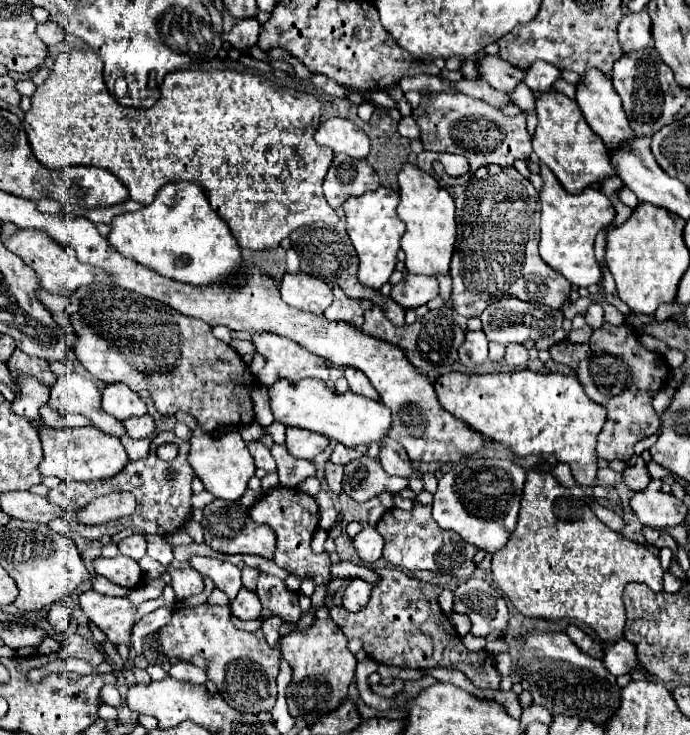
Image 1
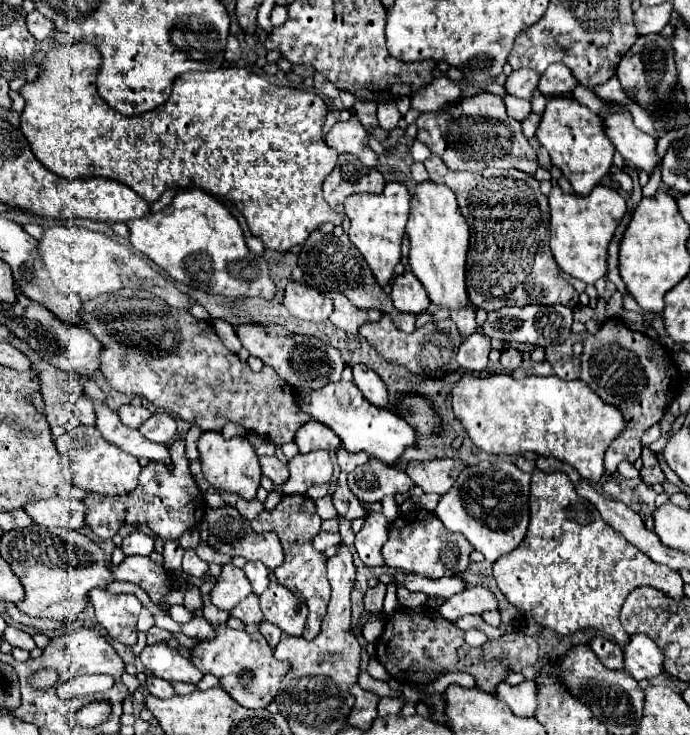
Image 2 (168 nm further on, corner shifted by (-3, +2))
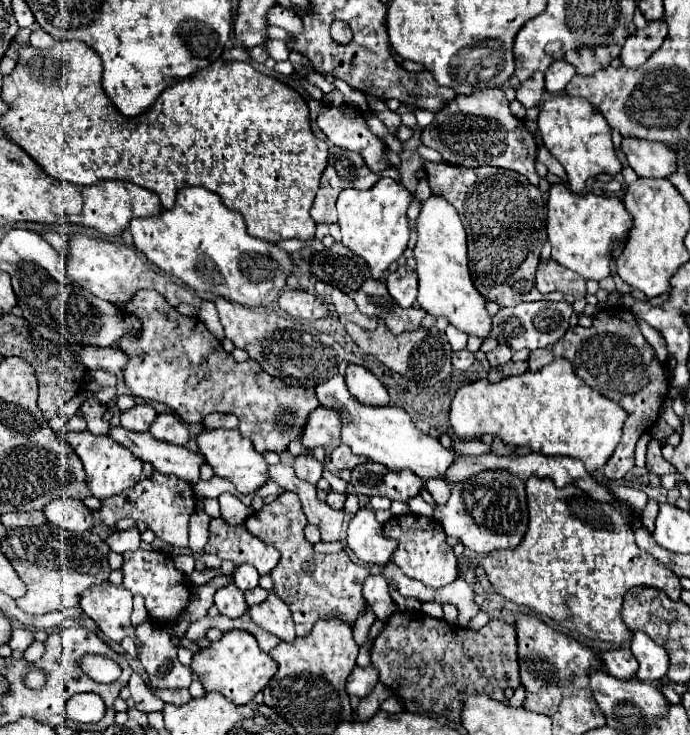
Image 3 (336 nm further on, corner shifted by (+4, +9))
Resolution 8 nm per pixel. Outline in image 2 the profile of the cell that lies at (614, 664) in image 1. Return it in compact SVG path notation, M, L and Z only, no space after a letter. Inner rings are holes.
M633 634L629 644L623 648L623 654L623 670L635 680L659 676L663 672L663 654L649 636Z

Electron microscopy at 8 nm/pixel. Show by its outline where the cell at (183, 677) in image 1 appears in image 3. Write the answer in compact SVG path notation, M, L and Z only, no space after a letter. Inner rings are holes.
M146 621L135 628L135 634L144 643L144 647L140 649L140 663L148 671L152 689L186 689L192 683L192 671L178 661L178 648L172 644L171 636L164 628L152 625L152 621Z

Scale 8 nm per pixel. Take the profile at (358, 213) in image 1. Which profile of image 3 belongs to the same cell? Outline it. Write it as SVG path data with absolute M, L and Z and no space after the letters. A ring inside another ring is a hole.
M382 177L368 191L344 189L338 195L336 209L338 209L338 227L342 235L340 241L344 247L348 247L352 253L356 253L368 263L372 277L376 279L384 277L390 263L394 263L406 251L410 237L410 223L406 217L406 209L410 201L412 193L390 177Z

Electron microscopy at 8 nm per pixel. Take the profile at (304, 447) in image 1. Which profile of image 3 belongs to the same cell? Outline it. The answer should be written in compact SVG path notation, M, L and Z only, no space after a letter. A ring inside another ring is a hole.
M318 407L310 413L308 425L302 433L302 445L308 449L320 447L320 445L336 445L340 443L340 429L342 429L342 419L340 411L328 409L328 407Z

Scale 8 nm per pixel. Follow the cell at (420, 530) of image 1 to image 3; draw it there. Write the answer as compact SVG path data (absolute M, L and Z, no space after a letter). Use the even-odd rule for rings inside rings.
M400 515L392 517L390 521L384 523L384 535L386 537L396 537L398 539L398 549L396 557L392 557L392 563L402 569L404 575L422 581L424 585L438 589L448 583L452 583L456 577L460 577L458 561L452 551L452 547L446 543L446 535L442 525L436 519L426 519L420 515Z

